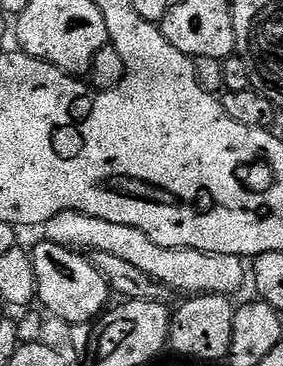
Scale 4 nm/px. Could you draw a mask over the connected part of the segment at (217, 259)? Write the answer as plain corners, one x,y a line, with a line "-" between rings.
62,212
49,218
47,224
42,225
41,232
46,239
55,244
68,246
83,246
88,244
88,249
96,252
117,254
117,258
125,258
133,266
145,270
154,280
167,285
168,289
183,294
210,294
212,296
234,297
234,292
243,288
243,283
248,283
249,268
245,265
244,257
233,254
209,254
196,248
166,248
157,246
141,230
133,226
121,226
121,222
105,222
105,218
93,218
89,214
80,212

